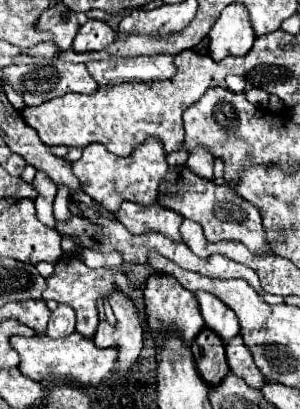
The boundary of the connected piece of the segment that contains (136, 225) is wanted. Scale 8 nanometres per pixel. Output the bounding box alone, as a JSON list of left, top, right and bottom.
[115,202,183,242]

